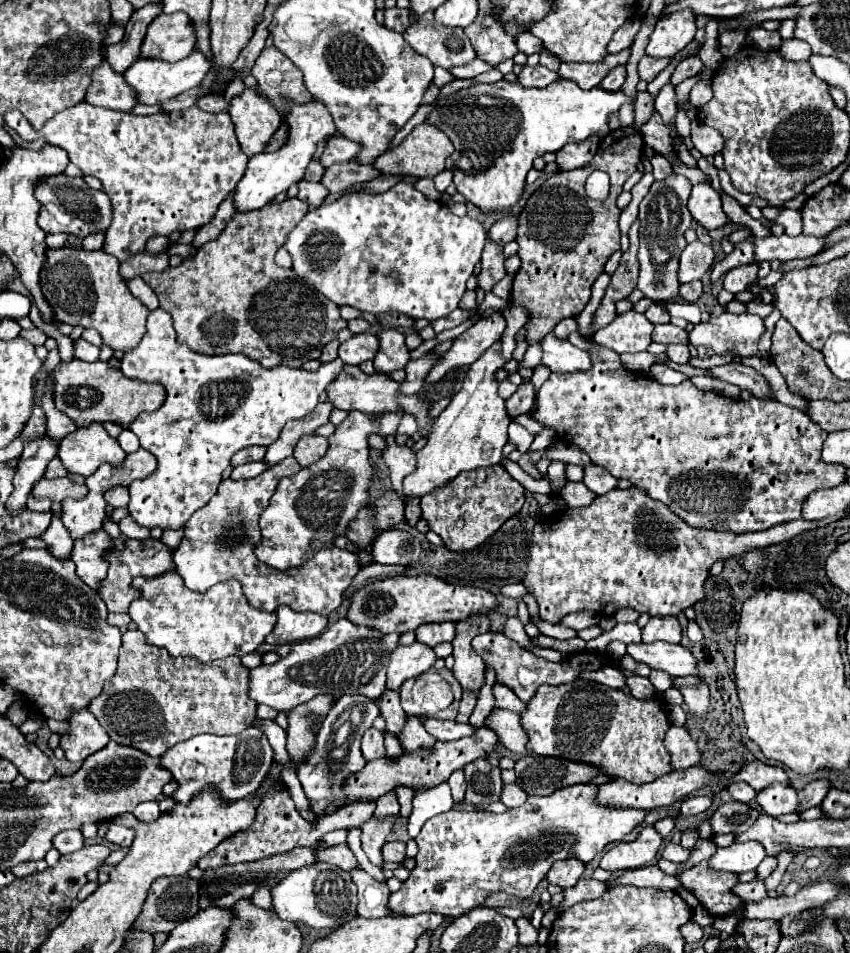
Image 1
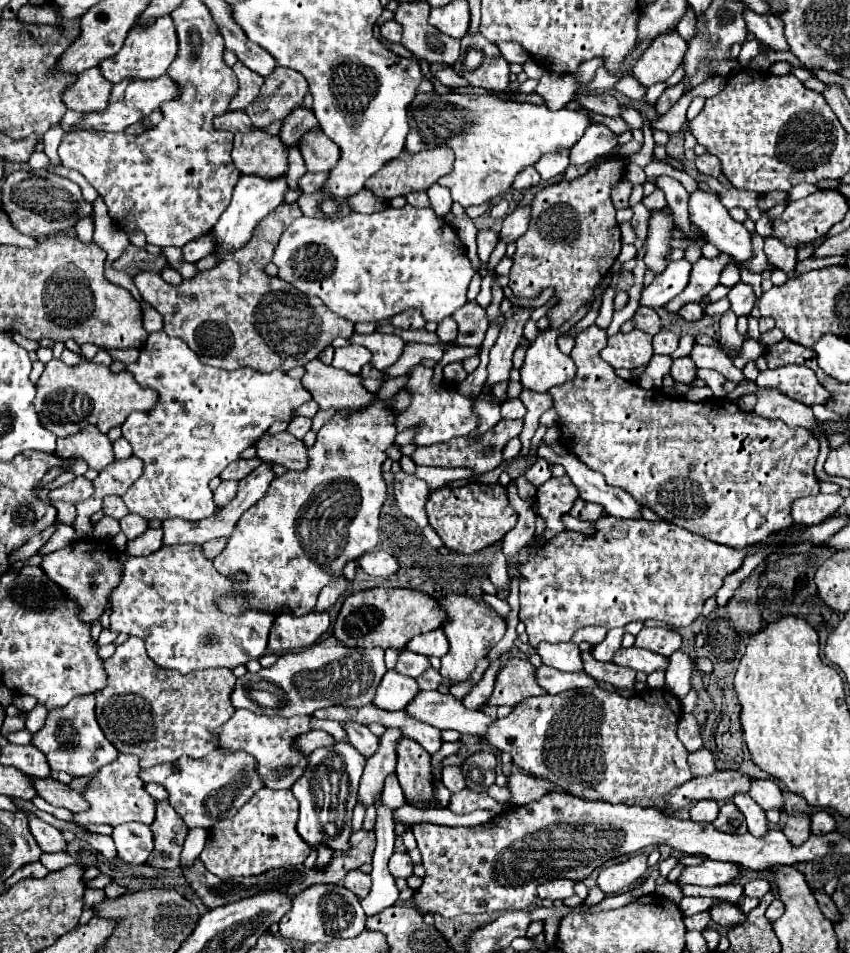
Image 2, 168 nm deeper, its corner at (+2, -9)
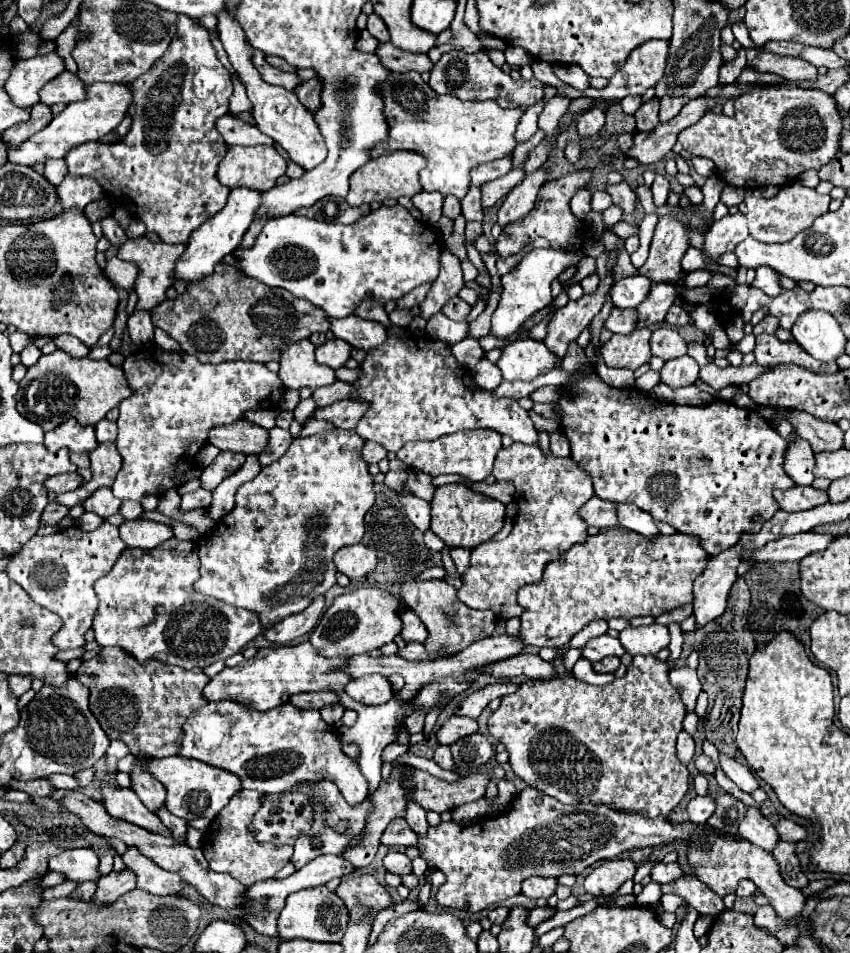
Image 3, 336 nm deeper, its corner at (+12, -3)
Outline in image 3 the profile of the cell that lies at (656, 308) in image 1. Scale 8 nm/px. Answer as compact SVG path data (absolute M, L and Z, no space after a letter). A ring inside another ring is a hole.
M612 309L610 317L606 319L604 327L608 327L612 333L630 333L638 325L638 313L636 309Z

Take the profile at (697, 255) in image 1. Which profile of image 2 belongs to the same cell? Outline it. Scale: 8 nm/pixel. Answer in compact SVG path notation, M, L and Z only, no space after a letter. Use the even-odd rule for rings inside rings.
M686 259L670 263L666 271L662 271L662 275L656 275L656 279L642 289L640 305L652 307L652 309L668 305L678 295L678 291L686 287L690 279L690 267L692 265Z

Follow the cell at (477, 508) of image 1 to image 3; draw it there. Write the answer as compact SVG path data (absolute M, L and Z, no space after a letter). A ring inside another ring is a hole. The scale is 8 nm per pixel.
M460 483L436 487L430 507L432 507L430 529L448 547L472 549L484 541L488 541L492 535L496 535L504 527L504 503L500 503L492 497L486 497L482 493L476 493L470 487L460 485Z

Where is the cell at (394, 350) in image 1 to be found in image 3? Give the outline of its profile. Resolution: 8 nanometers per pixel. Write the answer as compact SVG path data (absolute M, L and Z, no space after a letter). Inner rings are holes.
M356 315L346 317L346 319L330 319L330 331L338 339L348 341L352 347L362 349L362 351L376 349L388 339L384 325L360 319Z

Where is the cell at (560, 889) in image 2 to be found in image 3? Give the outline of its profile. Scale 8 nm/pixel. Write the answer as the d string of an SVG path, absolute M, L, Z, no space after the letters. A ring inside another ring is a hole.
M528 877L528 881L524 881L522 885L522 893L530 899L548 899L550 895L556 893L558 881L556 879L546 879L546 877Z

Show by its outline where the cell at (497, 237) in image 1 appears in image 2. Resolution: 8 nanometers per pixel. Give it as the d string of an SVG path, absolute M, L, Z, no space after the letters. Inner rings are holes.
M530 205L518 207L518 209L514 209L514 211L504 219L500 237L504 239L504 243L512 243L512 241L516 241L524 231L528 231L528 223L530 223Z

